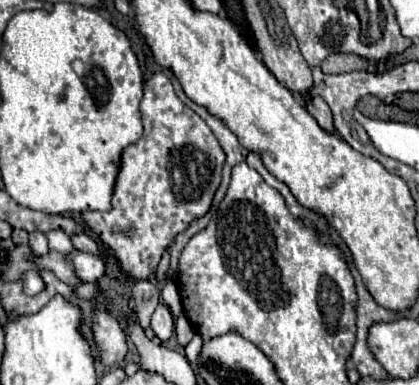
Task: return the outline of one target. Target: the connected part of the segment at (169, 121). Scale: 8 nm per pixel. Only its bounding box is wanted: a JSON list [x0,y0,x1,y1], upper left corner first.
[81,72,225,280]

